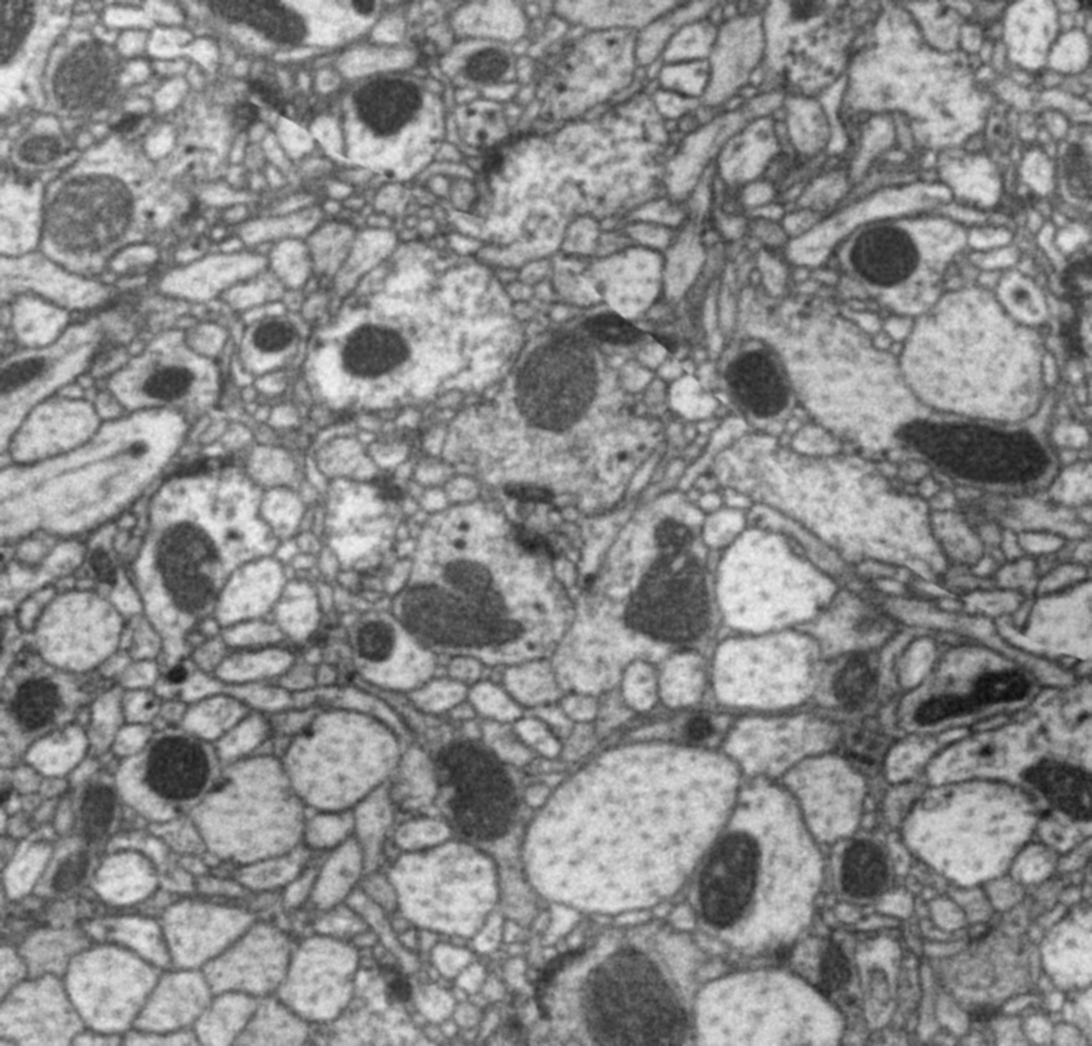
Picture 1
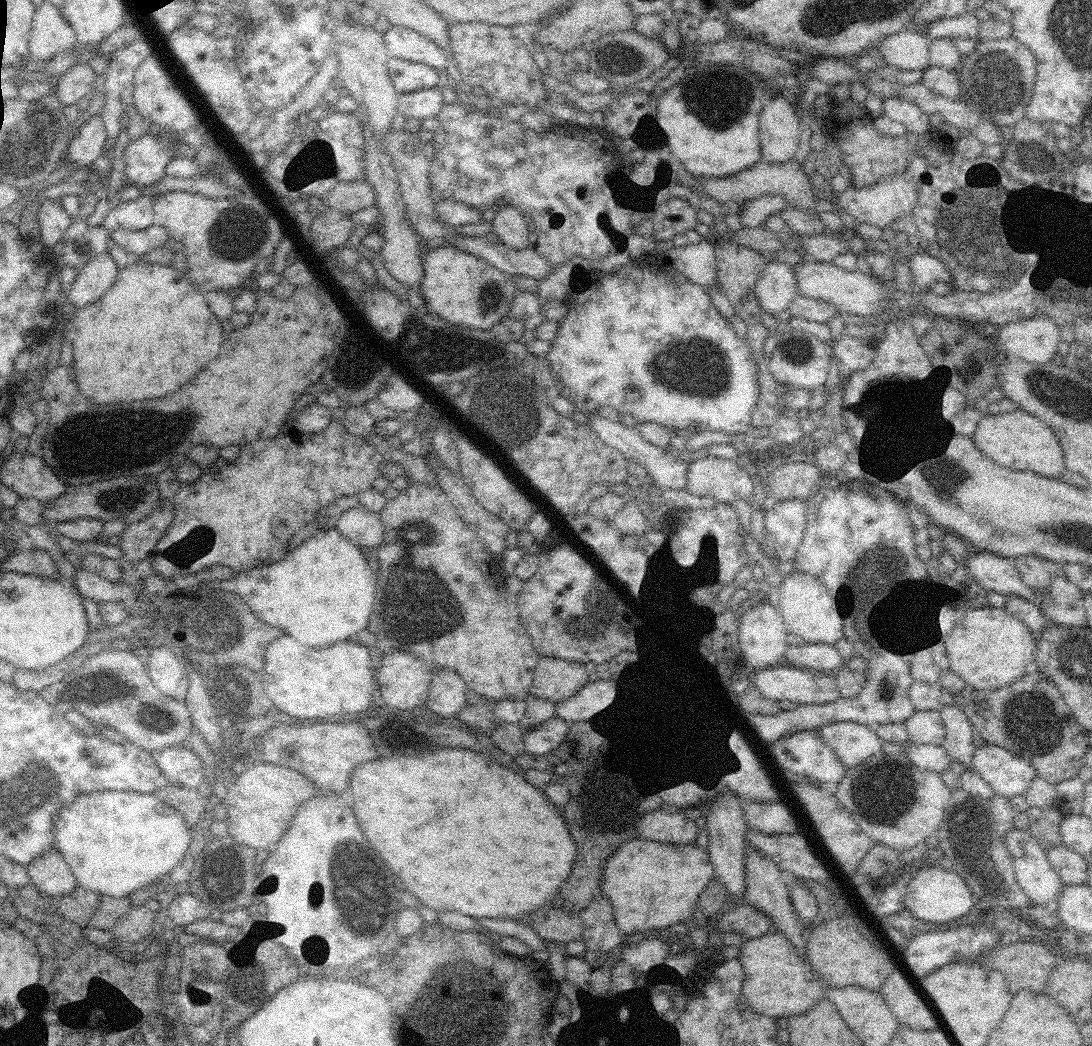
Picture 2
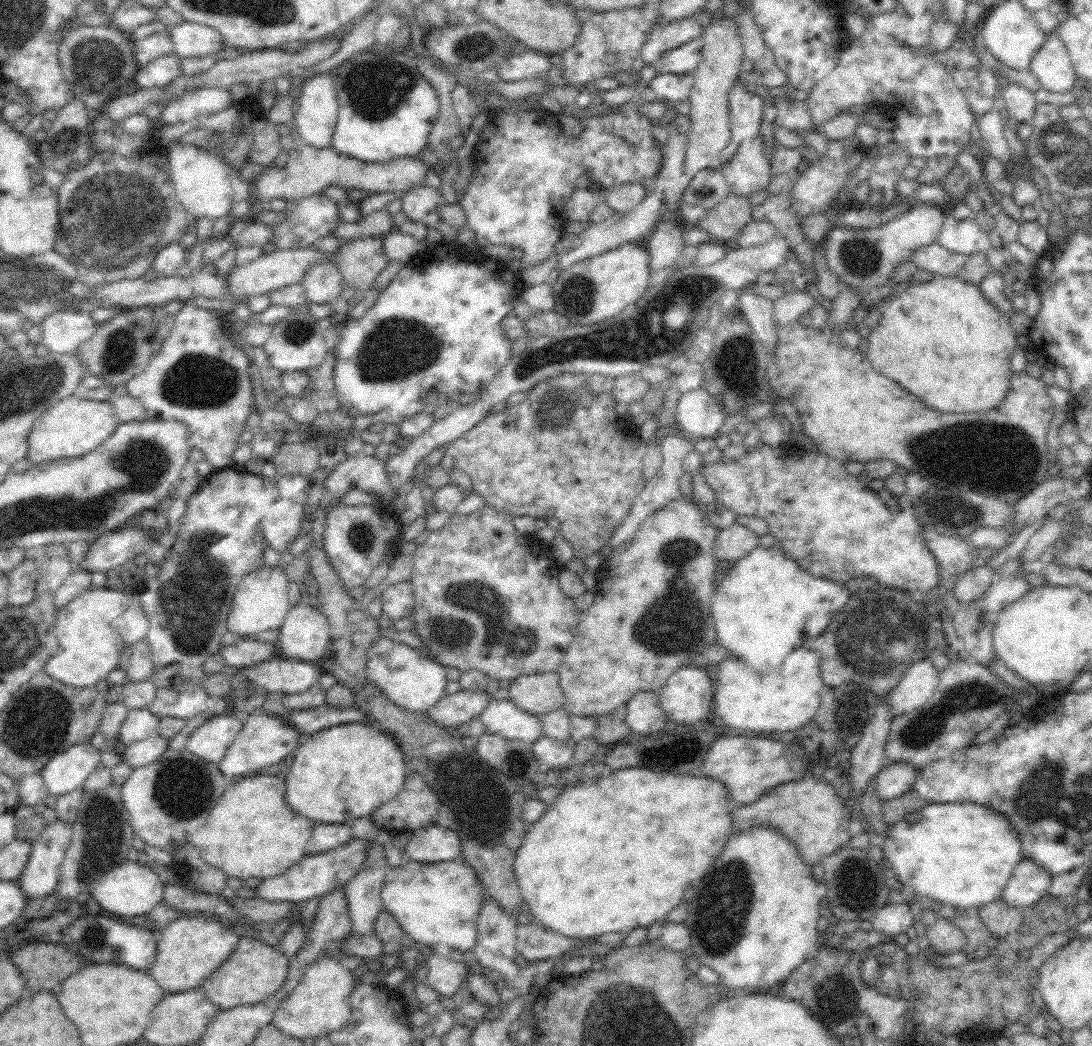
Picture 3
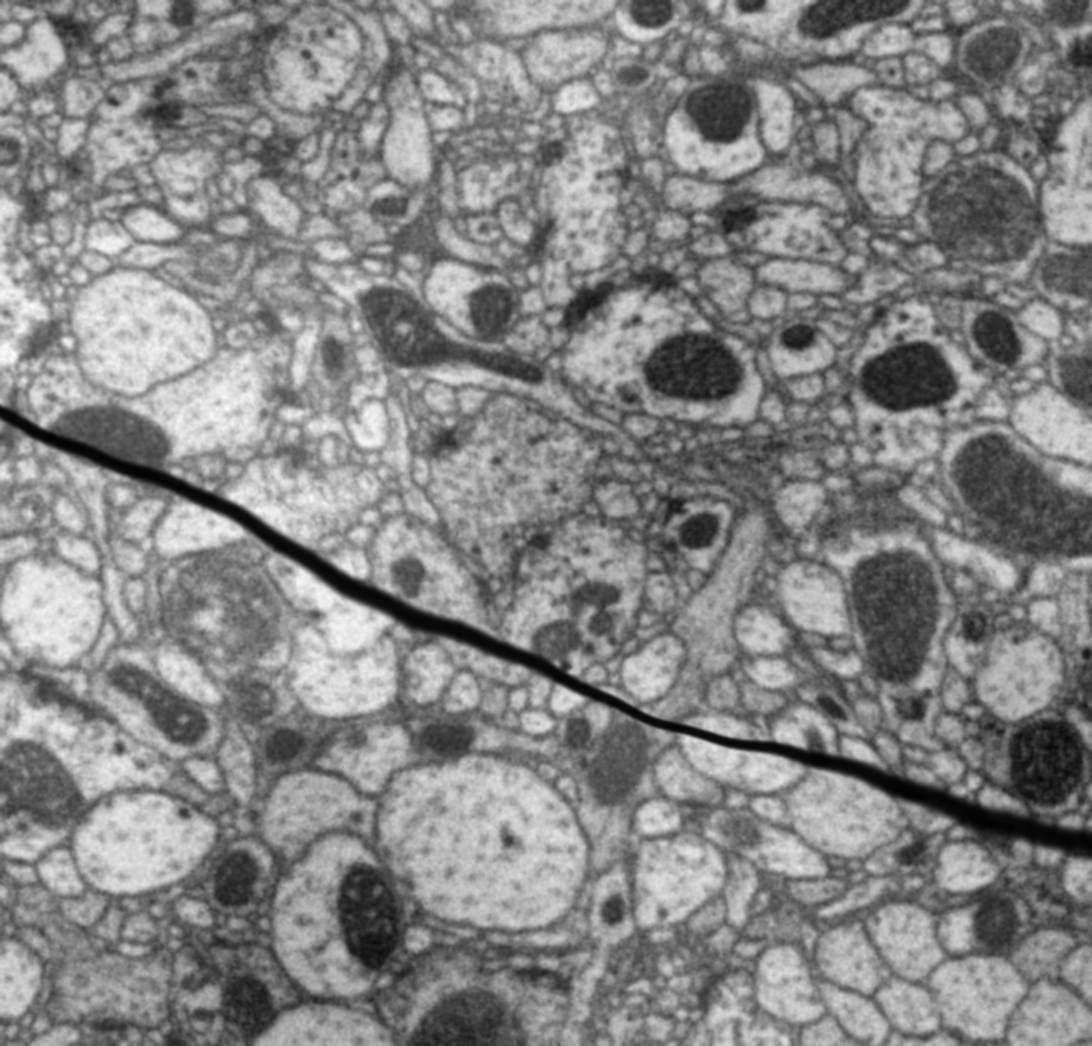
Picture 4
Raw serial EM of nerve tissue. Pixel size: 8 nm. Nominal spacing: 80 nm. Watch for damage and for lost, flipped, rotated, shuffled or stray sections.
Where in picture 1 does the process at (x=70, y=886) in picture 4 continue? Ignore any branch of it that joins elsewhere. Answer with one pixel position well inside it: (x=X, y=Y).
(x=1037, y=863)

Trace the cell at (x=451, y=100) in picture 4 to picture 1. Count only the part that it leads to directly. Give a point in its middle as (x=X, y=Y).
(x=689, y=78)

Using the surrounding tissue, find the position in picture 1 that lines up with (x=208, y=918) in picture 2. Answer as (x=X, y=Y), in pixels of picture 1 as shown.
(x=873, y=910)

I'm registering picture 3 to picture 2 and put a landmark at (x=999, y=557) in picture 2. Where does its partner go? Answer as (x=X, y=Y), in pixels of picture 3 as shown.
(x=93, y=541)

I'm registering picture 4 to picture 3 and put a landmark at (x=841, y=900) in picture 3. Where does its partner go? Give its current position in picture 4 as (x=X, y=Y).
(x=244, y=894)

